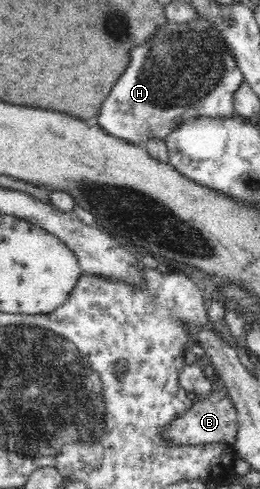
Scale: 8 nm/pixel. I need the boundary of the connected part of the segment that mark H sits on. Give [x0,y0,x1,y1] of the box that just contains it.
[97,17,243,145]

